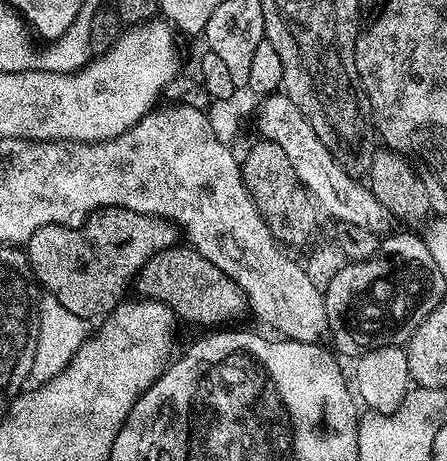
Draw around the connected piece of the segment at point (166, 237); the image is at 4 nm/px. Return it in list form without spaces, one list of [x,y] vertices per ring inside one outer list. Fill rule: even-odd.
[[[108,205],[88,216],[78,227],[70,225],[46,225],[38,229],[25,242],[27,261],[31,265],[32,274],[40,286],[45,285],[47,291],[59,300],[69,311],[88,319],[102,319],[118,307],[124,300],[123,293],[139,276],[140,271],[161,251],[172,248],[181,237],[176,222],[165,217],[150,217],[141,211],[129,211],[125,207]]]

